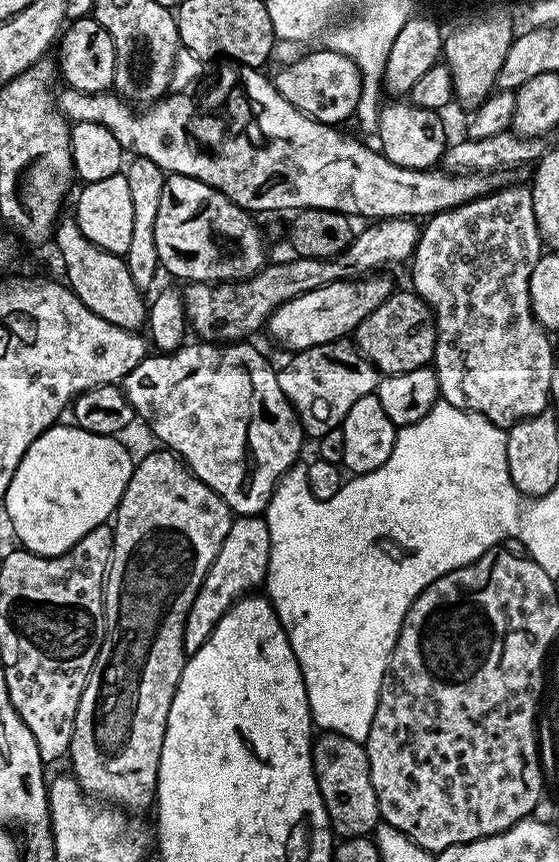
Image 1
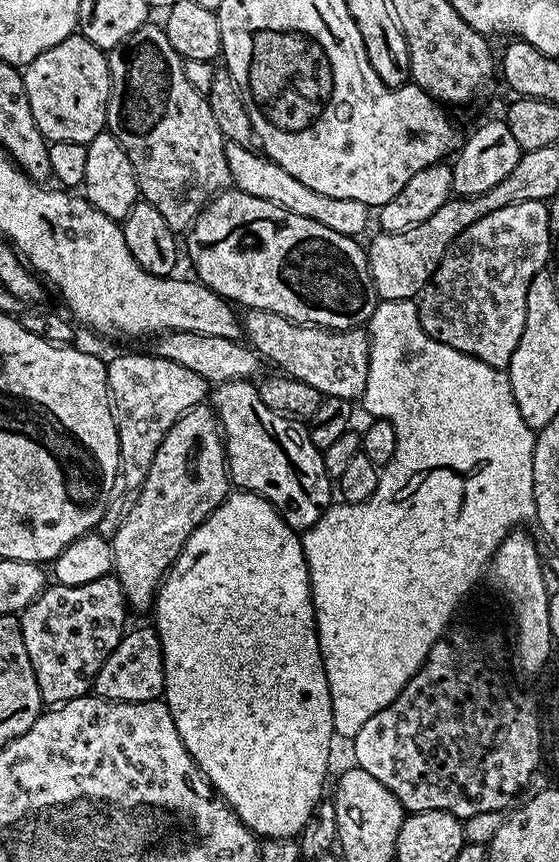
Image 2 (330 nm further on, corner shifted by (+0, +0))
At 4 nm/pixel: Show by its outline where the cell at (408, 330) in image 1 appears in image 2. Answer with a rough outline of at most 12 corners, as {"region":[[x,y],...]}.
{"region":[[253,308],[257,356],[321,397],[363,397],[367,331]]}

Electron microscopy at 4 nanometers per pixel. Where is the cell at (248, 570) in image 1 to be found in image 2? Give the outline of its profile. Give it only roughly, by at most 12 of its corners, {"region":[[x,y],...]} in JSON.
{"region":[[155,627],[125,631],[95,695],[122,704],[164,694]]}

